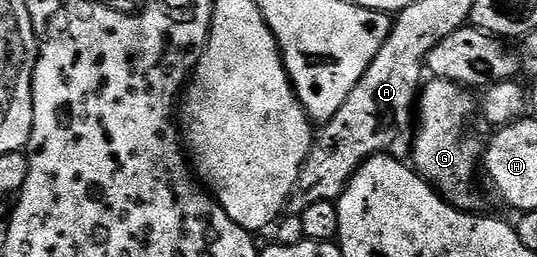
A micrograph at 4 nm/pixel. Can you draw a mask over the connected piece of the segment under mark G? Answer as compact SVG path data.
M432 77L430 81L422 87L417 98L419 131L415 134L413 169L430 186L434 186L451 205L467 212L472 209L475 173L480 173L481 159L485 153L483 142L467 138L467 121L470 120L471 113L476 113L477 102L476 99L471 99L472 91L457 82L436 77Z

